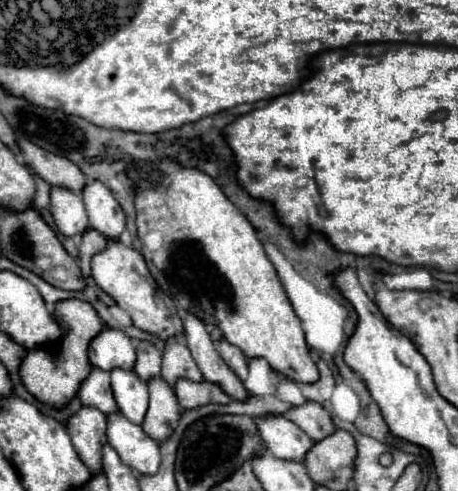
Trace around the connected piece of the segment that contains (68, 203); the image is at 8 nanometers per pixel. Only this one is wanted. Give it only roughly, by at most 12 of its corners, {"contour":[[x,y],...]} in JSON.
{"contour":[[52,187],[50,211],[62,235],[90,229],[78,193]]}

